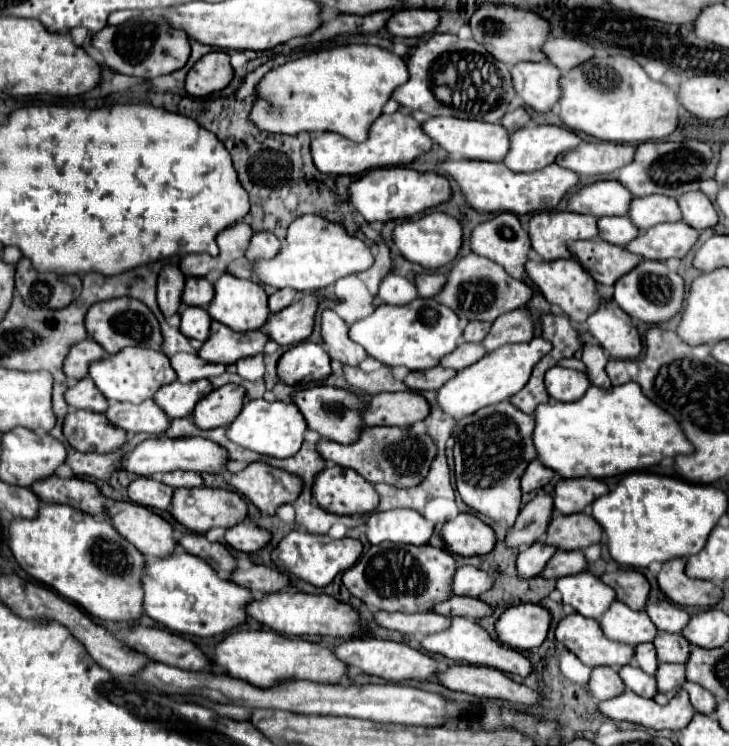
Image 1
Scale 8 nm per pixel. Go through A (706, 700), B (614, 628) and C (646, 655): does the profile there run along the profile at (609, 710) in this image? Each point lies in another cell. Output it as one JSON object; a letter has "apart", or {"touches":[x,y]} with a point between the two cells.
{"A":{"touches":[689,699]},"B":"apart","C":"apart"}

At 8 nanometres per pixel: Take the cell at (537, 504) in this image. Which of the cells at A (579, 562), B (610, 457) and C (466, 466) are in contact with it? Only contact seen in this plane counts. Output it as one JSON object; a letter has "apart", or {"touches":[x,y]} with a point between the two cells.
{"A":"apart","B":"apart","C":{"touches":[517,517]}}

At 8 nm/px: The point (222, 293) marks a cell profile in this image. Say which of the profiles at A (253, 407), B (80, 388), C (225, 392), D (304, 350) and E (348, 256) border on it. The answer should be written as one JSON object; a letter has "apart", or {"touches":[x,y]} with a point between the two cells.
{"A":"apart","B":"apart","C":"apart","D":"apart","E":{"touches":[257,281]}}

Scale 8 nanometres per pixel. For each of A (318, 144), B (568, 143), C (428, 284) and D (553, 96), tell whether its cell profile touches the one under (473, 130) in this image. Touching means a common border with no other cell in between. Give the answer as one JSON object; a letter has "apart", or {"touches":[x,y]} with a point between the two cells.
{"A":{"touches":[427,134]},"B":{"touches":[509,147]},"C":"apart","D":"apart"}

